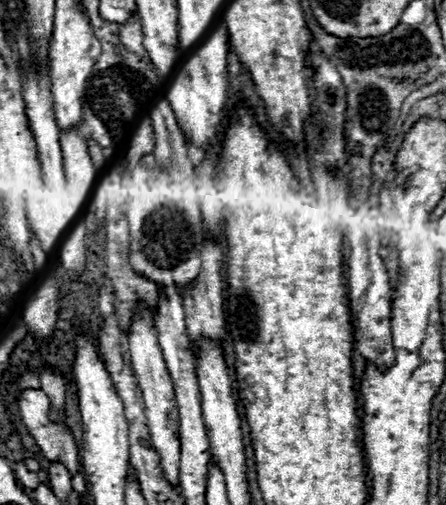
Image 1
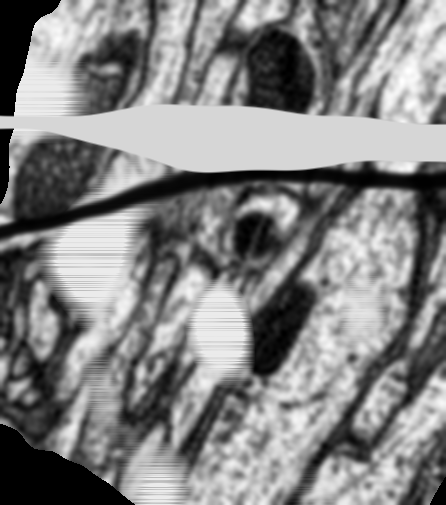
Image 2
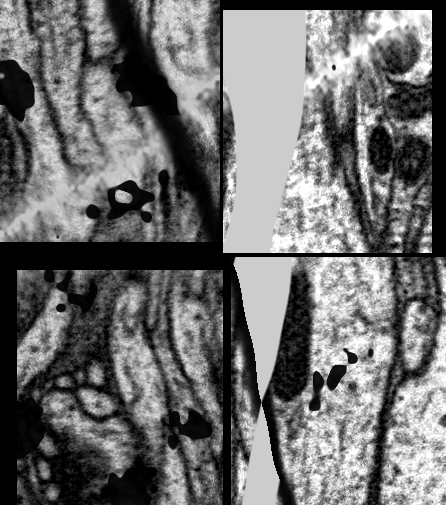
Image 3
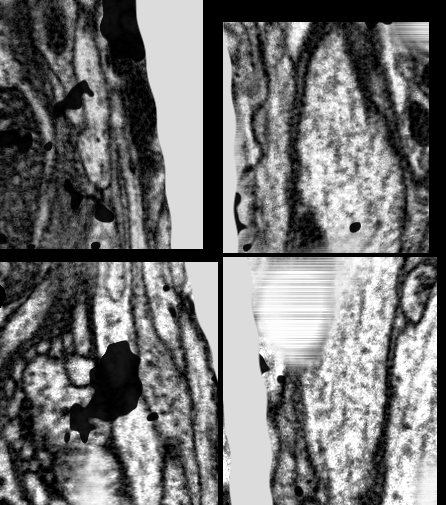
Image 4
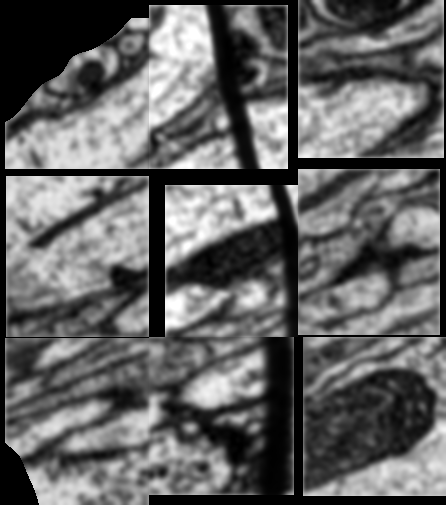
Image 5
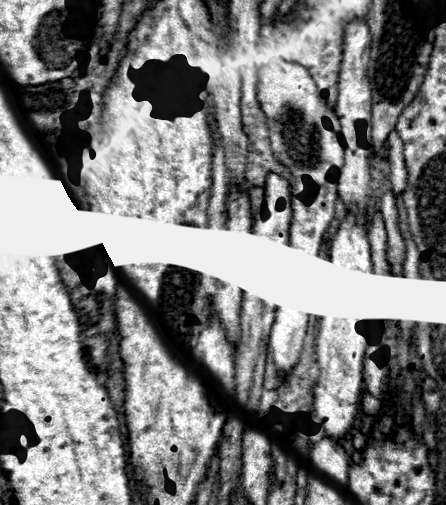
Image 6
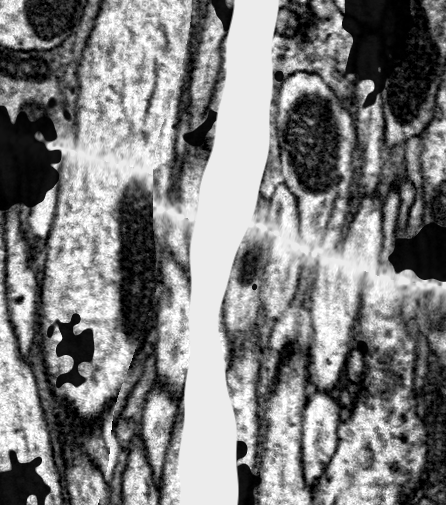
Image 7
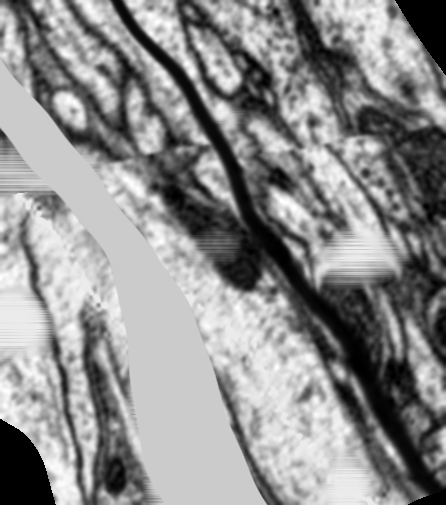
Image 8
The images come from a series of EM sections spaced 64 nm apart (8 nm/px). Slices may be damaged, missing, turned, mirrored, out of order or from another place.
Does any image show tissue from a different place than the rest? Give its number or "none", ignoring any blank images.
none

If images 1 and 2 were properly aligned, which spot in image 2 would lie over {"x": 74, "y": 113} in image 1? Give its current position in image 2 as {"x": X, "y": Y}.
{"x": 230, "y": 56}

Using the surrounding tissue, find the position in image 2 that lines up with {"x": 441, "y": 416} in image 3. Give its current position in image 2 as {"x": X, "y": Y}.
{"x": 368, "y": 476}

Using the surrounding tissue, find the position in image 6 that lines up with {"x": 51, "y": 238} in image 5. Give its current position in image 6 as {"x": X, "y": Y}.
{"x": 130, "y": 484}

